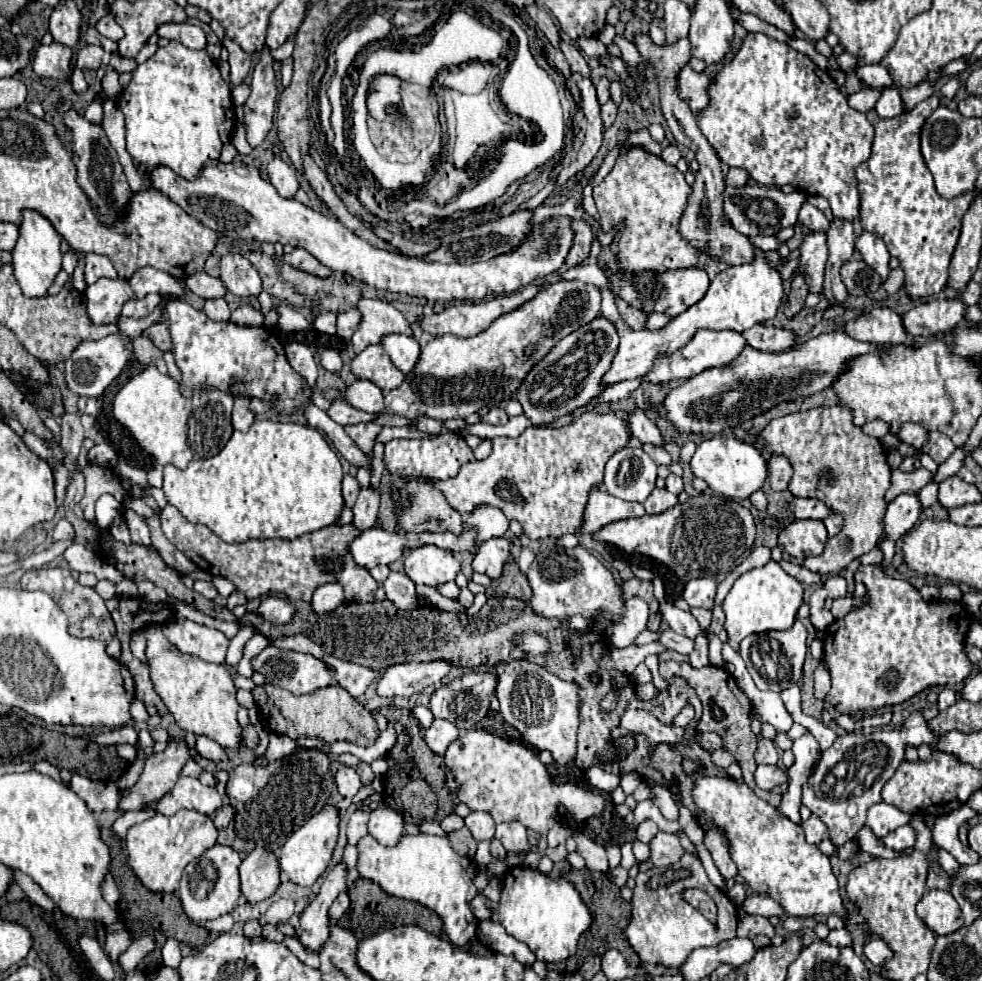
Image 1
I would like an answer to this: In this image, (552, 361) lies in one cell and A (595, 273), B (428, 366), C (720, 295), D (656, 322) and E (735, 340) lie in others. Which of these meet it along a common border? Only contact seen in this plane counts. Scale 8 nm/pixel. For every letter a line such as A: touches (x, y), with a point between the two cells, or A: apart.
A: apart
B: touches (550, 350)
C: touches (617, 349)
D: apart
E: touches (574, 408)

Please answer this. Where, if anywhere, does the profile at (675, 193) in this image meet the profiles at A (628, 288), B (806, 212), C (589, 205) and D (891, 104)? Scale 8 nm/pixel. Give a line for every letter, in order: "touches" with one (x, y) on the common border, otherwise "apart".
A: touches (645, 270)
B: apart
C: touches (596, 206)
D: apart

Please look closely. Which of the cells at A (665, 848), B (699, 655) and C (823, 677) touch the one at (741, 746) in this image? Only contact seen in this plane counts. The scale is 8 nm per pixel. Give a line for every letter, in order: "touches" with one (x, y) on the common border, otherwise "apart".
A: apart
B: touches (695, 667)
C: apart

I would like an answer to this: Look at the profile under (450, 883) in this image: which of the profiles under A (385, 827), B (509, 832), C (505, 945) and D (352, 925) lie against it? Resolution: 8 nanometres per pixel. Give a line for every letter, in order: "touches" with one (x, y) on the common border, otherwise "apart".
A: touches (385, 845)
B: apart
C: touches (477, 929)
D: touches (407, 900)

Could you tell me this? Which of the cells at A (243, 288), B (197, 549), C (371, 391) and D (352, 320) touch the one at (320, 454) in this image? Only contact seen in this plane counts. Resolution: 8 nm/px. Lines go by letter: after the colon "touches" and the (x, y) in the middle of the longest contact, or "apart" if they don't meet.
A: apart
B: touches (246, 540)
C: apart
D: apart

